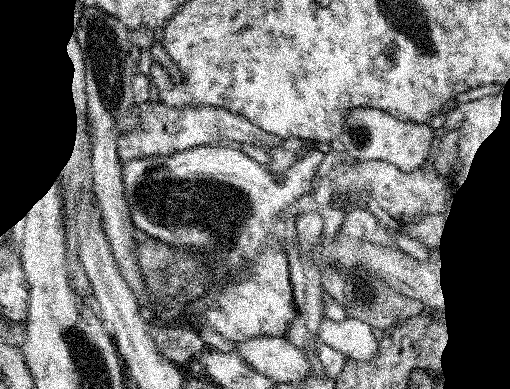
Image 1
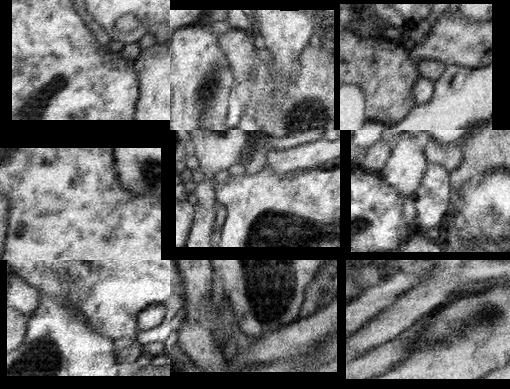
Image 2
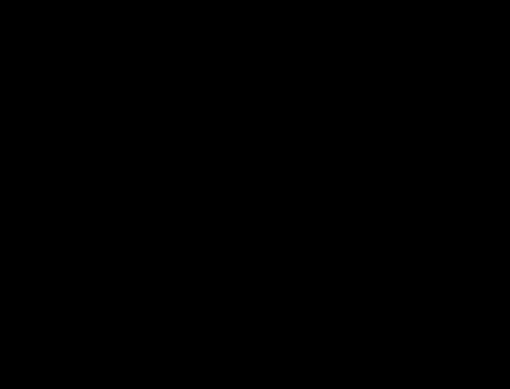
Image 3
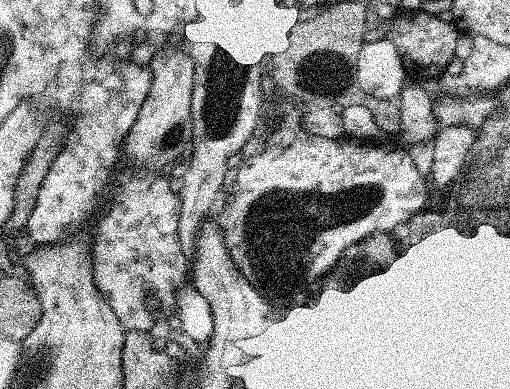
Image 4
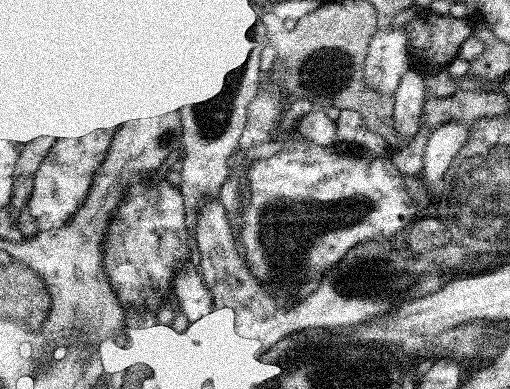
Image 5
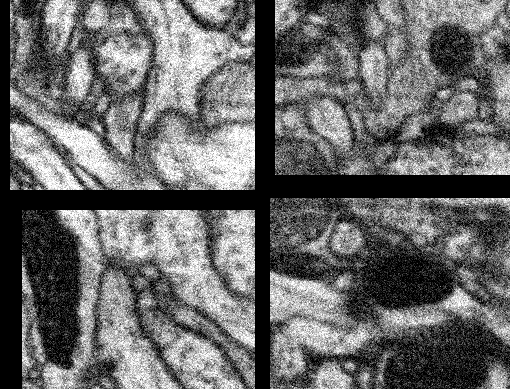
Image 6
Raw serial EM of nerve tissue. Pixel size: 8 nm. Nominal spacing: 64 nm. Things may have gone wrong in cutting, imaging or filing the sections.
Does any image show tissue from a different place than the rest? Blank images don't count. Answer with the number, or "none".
none

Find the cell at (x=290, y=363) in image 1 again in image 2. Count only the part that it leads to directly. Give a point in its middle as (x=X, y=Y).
(x=407, y=169)

